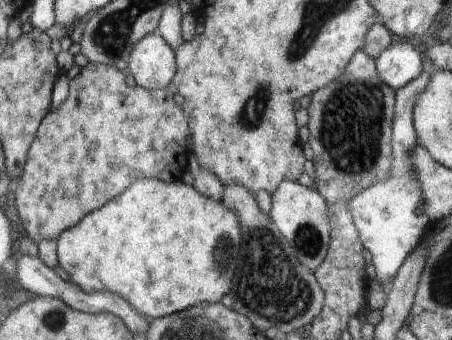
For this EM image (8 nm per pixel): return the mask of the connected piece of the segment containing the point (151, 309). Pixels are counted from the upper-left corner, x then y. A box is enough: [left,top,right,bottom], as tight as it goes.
[57,179,242,321]

